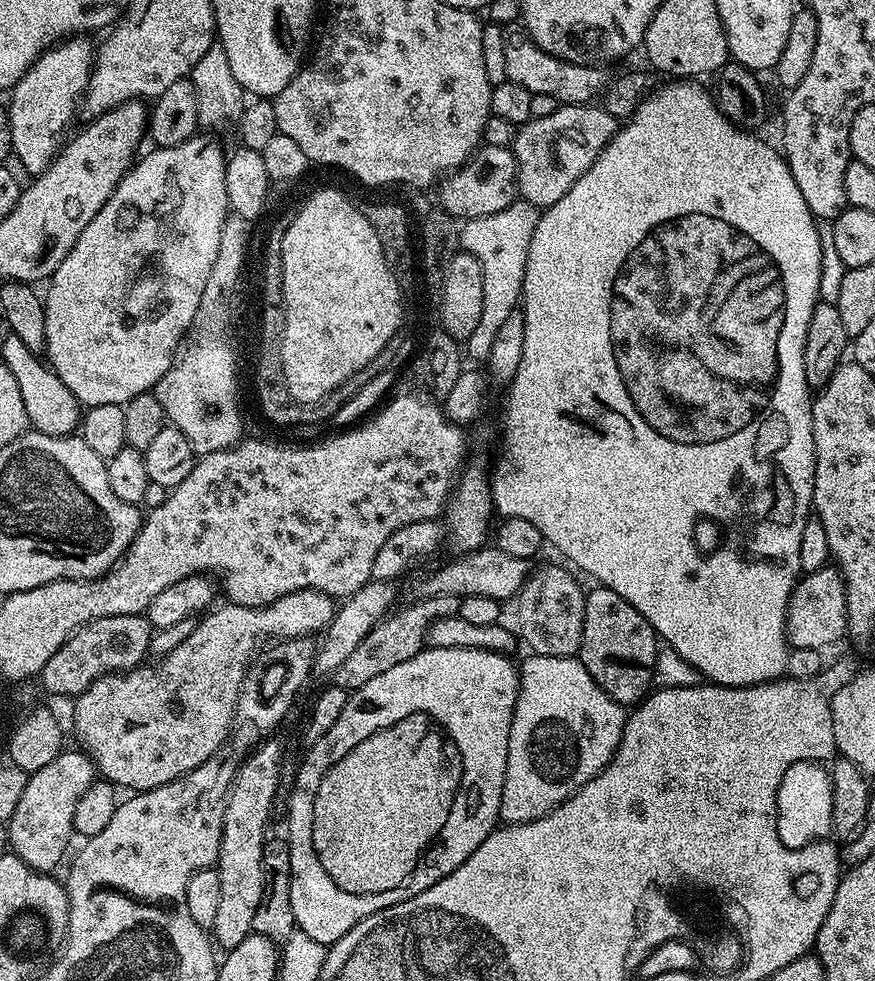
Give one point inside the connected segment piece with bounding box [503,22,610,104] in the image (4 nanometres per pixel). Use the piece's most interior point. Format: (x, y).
(541, 72)

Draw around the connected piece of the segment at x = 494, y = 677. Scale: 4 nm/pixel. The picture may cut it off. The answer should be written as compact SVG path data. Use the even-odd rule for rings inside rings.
M425 647L424 651L414 654L414 658L410 658L410 662L401 662L400 665L393 666L391 670L378 674L378 678L370 678L363 686L355 689L349 695L346 702L346 710L342 710L342 714L338 714L338 722L334 722L334 726L330 726L330 730L326 730L326 734L318 743L311 745L307 749L308 757L301 762L300 769L296 772L296 785L292 788L292 801L288 804L288 833L286 833L286 839L290 846L290 906L294 906L294 918L296 919L297 929L310 934L310 938L314 938L314 942L331 946L334 942L338 942L338 938L342 938L349 932L355 924L362 922L362 918L422 894L422 890L434 886L442 878L446 878L451 874L455 868L462 866L462 862L466 862L466 858L470 858L470 854L474 854L474 850L478 850L478 846L482 846L484 839L492 833L493 828L497 827L500 820L502 786L506 778L506 758L508 757L508 747L510 746L510 726L514 718L514 706L518 702L518 694L520 693L520 674L517 665L515 663L512 665L508 660L511 659L505 653L491 652L481 648L478 650L466 650L465 648L442 650L441 648Z

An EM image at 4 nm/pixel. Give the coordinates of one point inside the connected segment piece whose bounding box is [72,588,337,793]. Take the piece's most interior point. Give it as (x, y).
(143, 728)

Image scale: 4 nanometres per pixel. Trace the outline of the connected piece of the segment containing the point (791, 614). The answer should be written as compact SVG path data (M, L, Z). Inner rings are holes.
M825 566L816 572L801 575L791 585L788 596L788 633L786 639L791 647L810 647L827 650L831 644L839 642L848 632L846 614L846 586L835 566Z

